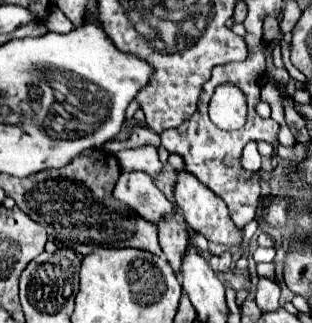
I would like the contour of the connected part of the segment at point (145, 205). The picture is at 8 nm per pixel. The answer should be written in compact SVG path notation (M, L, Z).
M122 172L118 184L114 186L114 198L124 202L150 224L158 224L166 214L174 214L172 202L144 172Z

